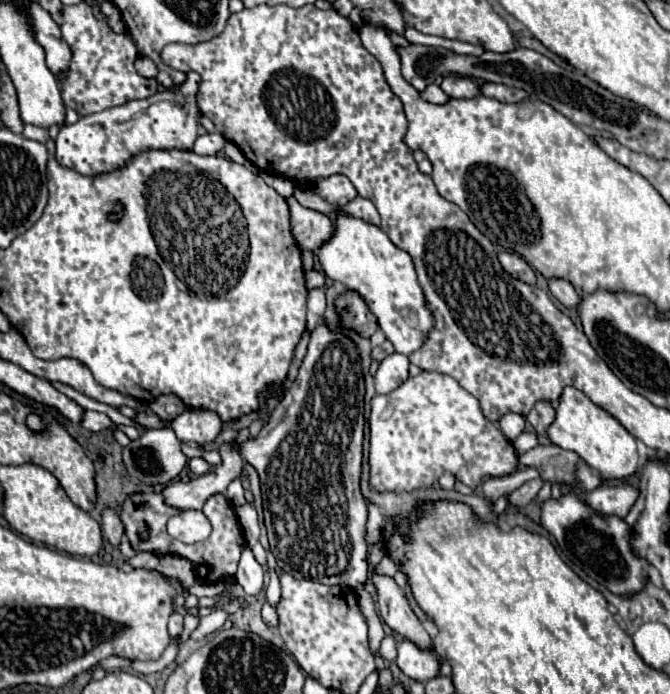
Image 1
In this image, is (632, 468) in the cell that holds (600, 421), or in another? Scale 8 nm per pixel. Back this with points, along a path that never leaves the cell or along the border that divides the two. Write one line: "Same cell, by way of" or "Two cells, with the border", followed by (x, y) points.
Same cell, by way of (622, 470)

